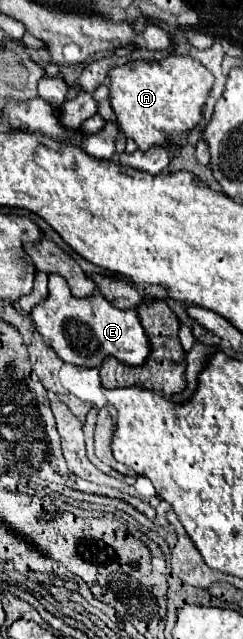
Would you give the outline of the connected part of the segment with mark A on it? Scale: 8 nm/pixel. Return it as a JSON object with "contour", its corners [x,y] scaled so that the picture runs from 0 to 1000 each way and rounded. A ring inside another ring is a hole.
{"contour":[[[691,88],[650,97],[543,94],[477,103],[444,116],[453,163],[486,197],[519,216],[543,216],[576,235],[675,225],[683,216],[757,222],[774,207],[823,191],[831,166],[881,131],[881,119],[782,88]]]}

